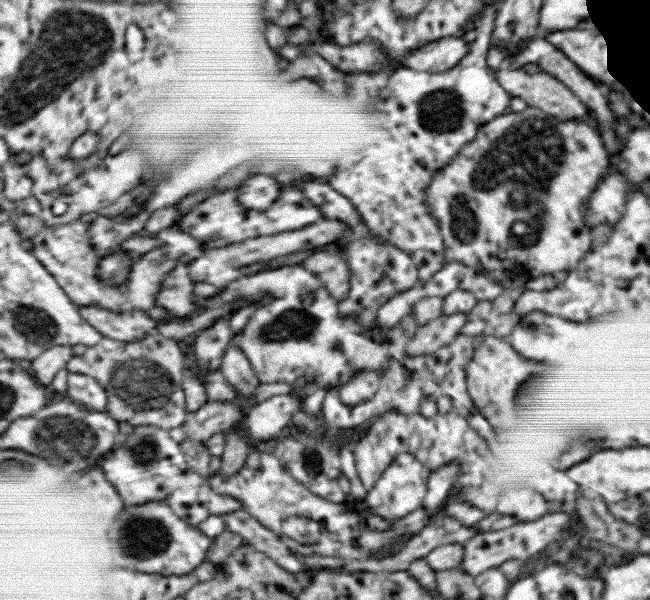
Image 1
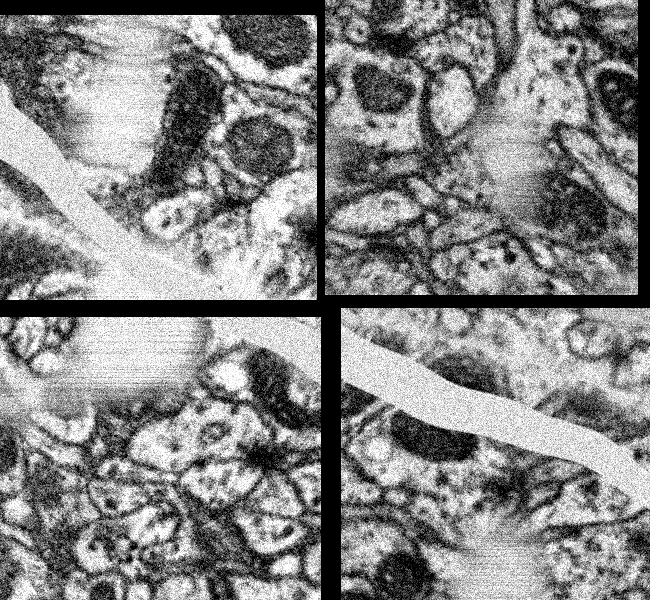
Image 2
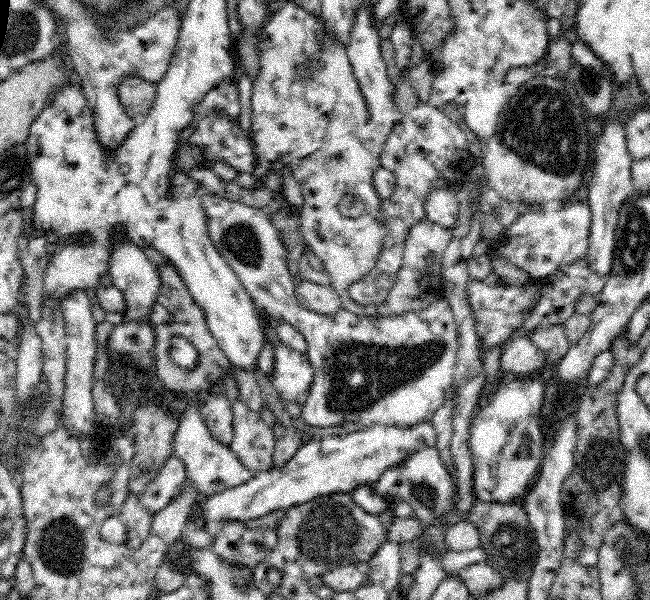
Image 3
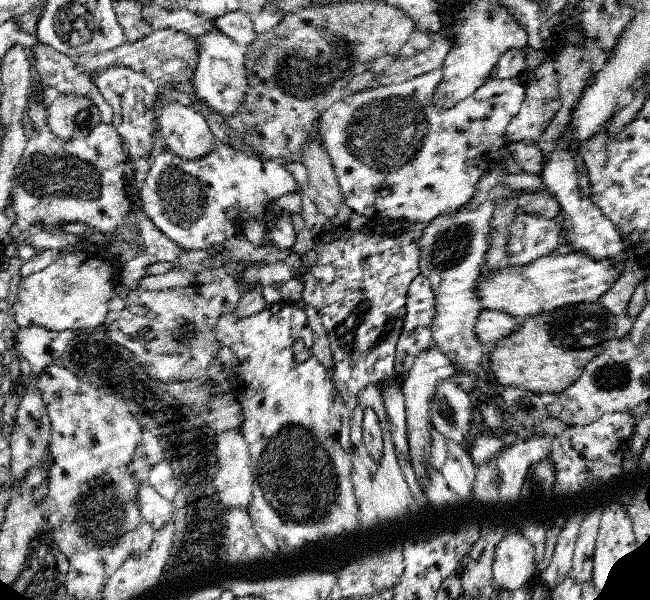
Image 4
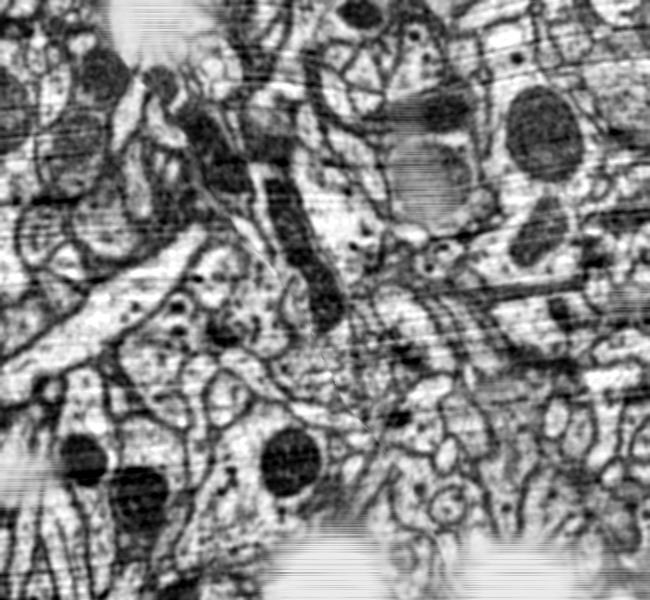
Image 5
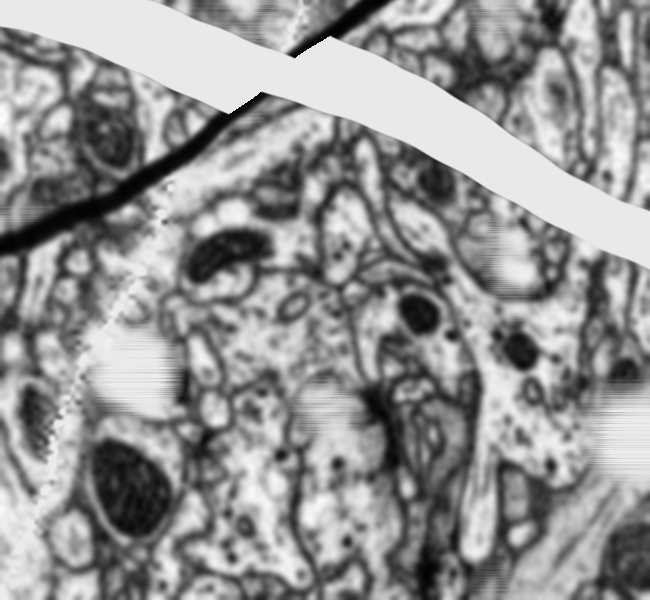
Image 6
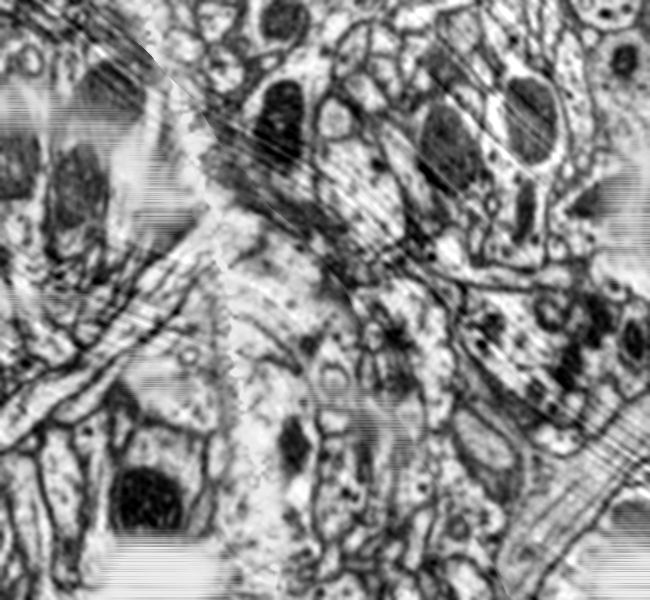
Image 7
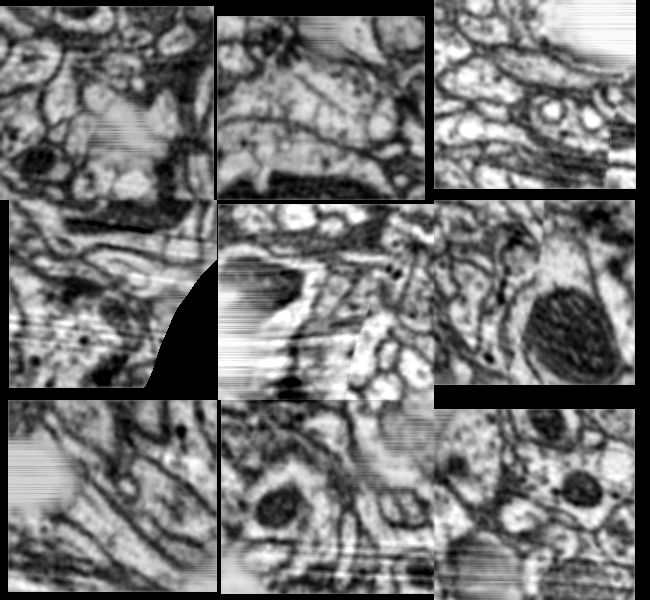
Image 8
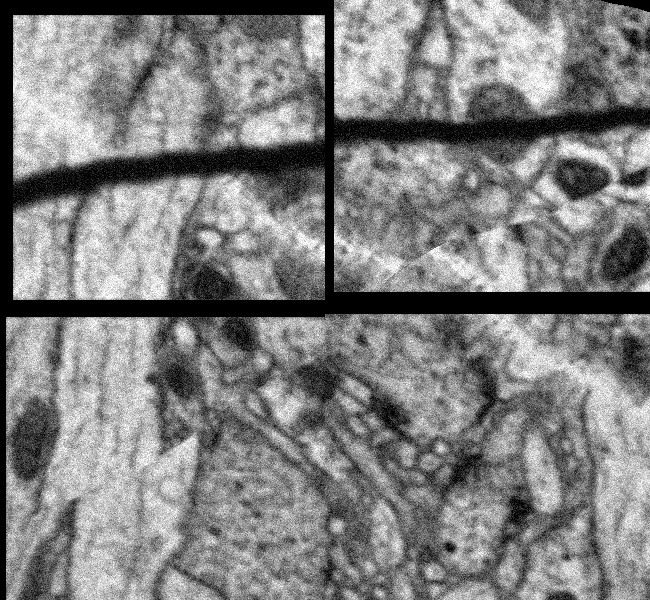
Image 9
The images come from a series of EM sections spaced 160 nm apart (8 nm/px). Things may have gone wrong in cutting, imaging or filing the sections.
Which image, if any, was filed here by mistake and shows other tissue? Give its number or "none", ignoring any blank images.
9

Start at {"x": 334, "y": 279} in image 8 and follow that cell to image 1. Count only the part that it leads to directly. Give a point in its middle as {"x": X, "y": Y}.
{"x": 323, "y": 261}

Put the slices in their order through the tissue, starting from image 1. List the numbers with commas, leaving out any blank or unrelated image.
1, 8, 3, 6, 7, 5, 2, 4

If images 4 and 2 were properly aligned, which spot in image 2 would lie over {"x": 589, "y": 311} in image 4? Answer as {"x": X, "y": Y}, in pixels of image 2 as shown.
{"x": 414, "y": 581}

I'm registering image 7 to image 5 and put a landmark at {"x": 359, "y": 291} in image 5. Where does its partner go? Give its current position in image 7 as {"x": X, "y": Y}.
{"x": 371, "y": 271}

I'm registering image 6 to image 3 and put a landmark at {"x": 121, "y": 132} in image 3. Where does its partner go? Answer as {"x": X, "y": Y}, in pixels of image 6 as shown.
{"x": 527, "y": 454}

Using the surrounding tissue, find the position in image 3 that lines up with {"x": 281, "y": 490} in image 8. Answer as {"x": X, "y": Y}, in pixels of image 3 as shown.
{"x": 619, "y": 427}

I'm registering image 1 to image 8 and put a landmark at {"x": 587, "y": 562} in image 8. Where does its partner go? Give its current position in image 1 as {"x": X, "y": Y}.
{"x": 111, "y": 368}

